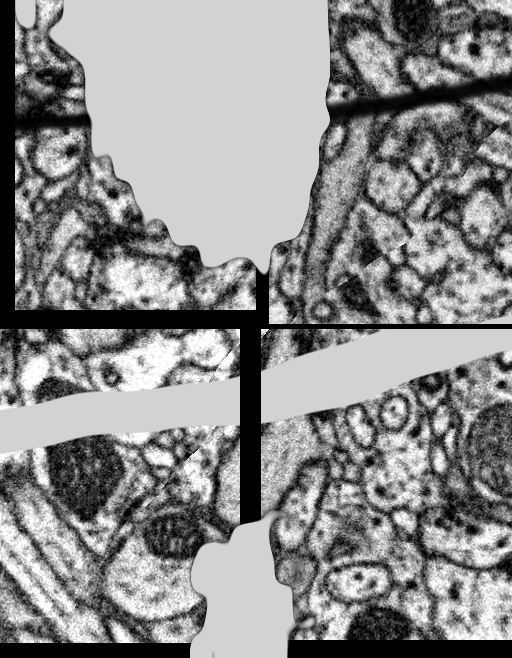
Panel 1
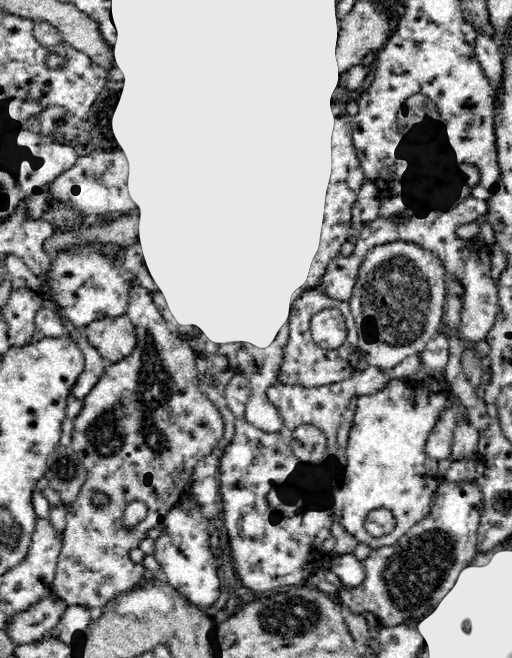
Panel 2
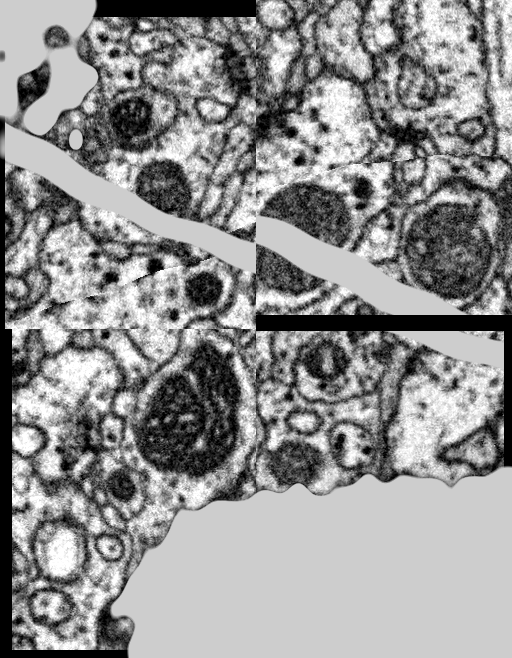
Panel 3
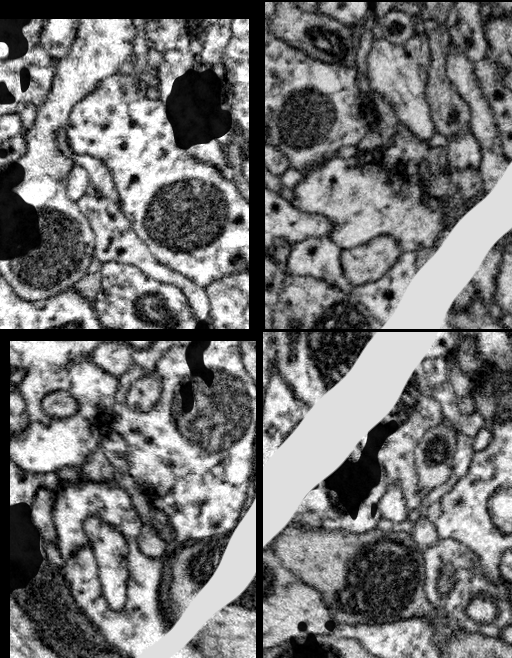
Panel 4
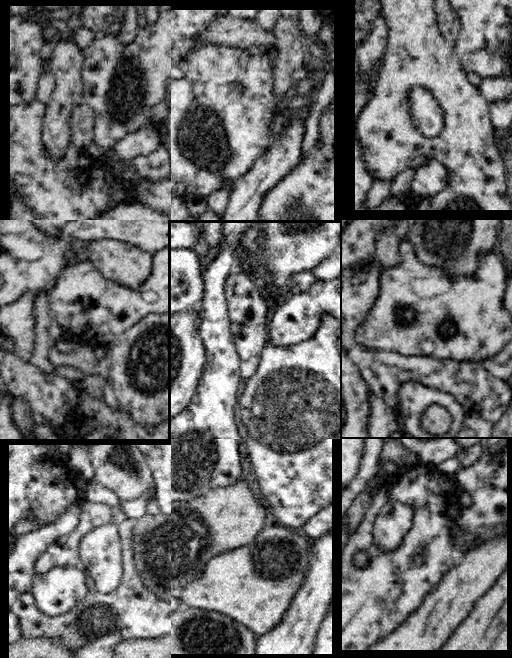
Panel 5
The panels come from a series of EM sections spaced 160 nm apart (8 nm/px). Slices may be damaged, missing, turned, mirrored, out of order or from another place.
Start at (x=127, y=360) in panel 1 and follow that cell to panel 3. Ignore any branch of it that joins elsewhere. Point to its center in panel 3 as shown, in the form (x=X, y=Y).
(x=449, y=394)

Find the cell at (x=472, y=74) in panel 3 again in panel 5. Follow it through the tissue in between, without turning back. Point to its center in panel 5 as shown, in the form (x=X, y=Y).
(x=494, y=16)

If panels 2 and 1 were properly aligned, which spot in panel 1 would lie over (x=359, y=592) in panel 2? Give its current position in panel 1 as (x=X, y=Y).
(x=137, y=484)

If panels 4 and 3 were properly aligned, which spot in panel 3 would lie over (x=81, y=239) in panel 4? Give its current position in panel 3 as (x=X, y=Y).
(x=417, y=236)

